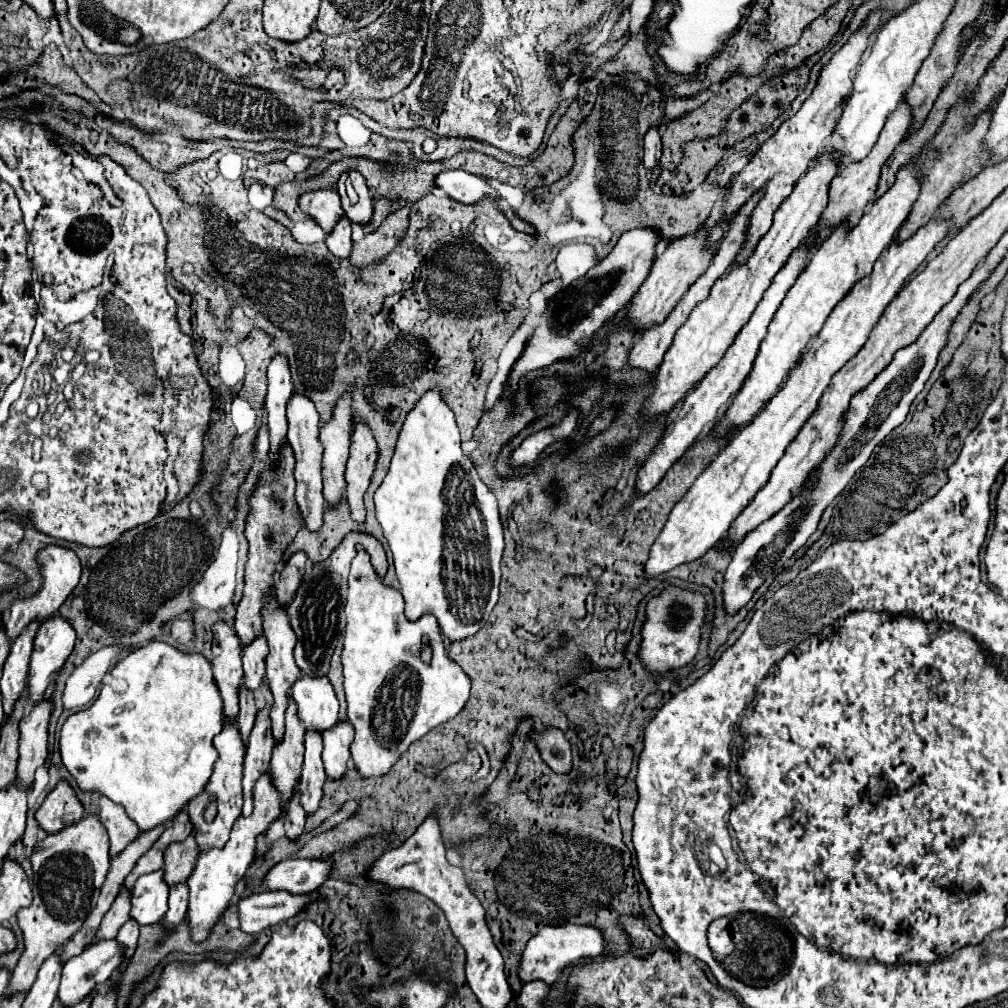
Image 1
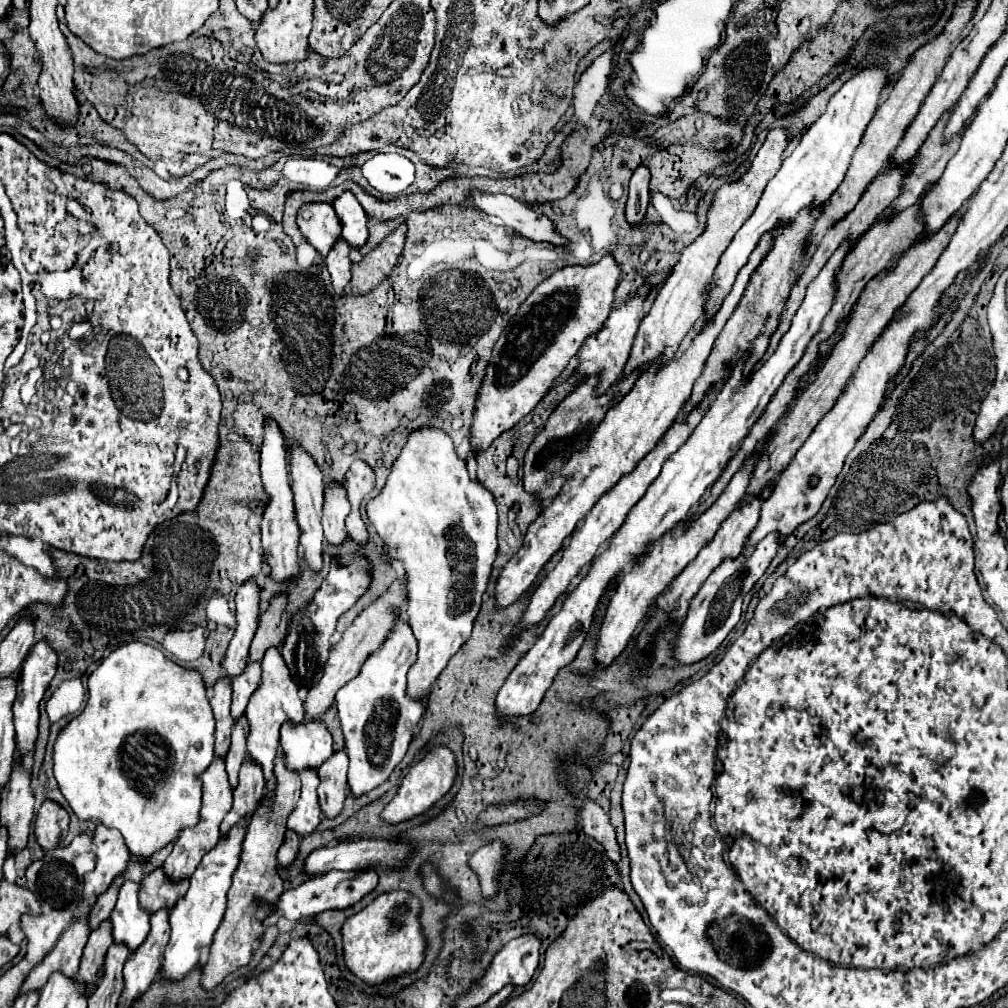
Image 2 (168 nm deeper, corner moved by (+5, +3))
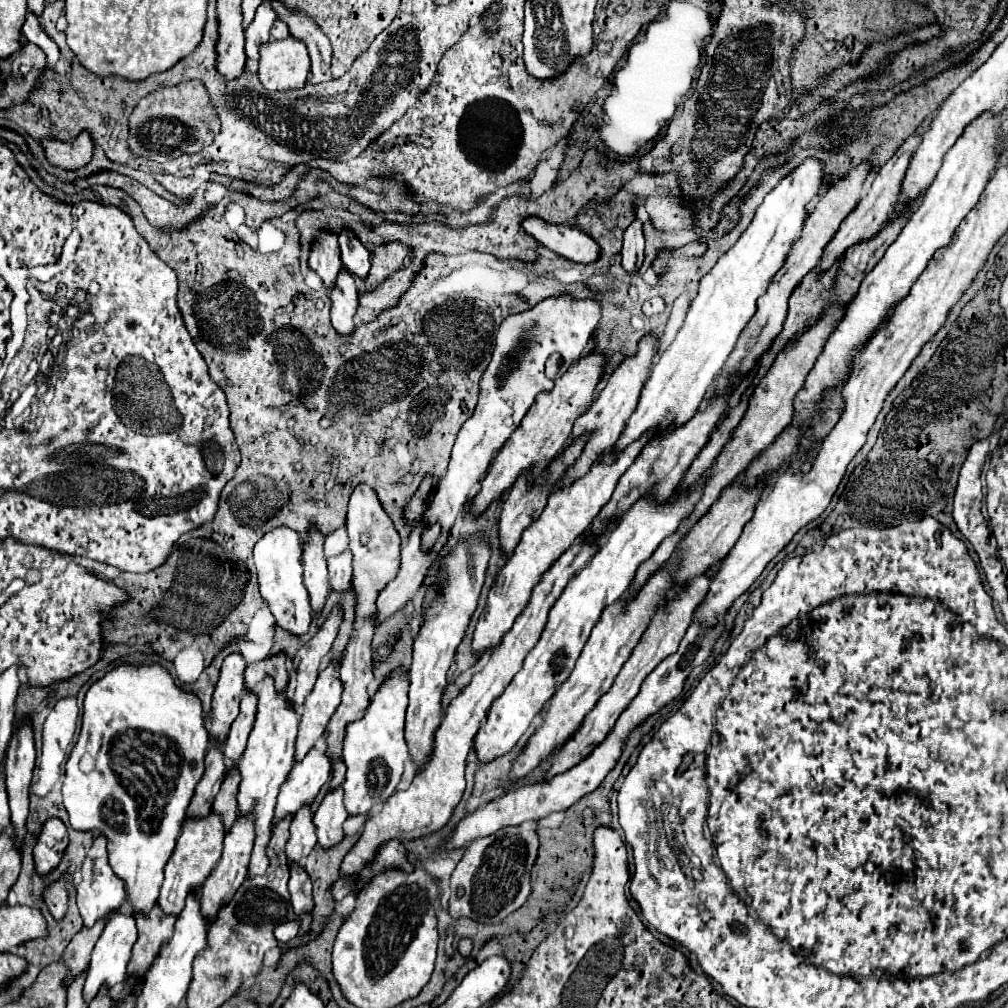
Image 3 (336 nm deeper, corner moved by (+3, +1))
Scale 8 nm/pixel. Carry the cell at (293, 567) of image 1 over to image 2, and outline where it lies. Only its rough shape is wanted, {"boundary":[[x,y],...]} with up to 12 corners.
{"boundary":[[286,595],[260,617],[248,661],[282,647],[288,621]]}

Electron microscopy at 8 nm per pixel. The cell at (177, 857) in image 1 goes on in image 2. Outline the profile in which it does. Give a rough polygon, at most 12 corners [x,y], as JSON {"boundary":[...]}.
{"boundary":[[162,869],[140,889],[148,913],[172,909],[188,891],[188,881],[172,883]]}

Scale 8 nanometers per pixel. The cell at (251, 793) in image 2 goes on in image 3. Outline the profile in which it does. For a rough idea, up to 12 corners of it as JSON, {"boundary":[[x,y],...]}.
{"boundary":[[254,813],[238,815],[216,869],[202,885],[206,911],[218,907],[248,875]]}

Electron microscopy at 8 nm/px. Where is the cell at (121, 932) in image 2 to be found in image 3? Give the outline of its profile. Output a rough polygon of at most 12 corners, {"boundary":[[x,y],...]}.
{"boundary":[[114,913],[90,959],[90,1003],[126,979],[138,939],[134,917]]}

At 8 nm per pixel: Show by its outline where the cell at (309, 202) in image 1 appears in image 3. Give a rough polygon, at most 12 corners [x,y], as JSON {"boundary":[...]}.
{"boundary":[[318,231],[308,265],[328,287],[342,269],[338,235]]}

